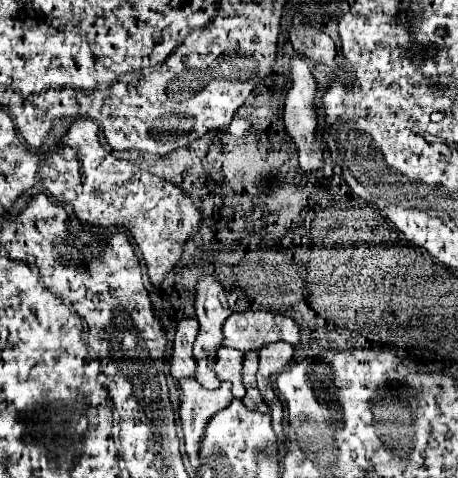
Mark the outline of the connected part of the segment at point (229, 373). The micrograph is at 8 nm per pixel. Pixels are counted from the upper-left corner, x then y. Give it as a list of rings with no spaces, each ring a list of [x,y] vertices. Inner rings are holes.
[[[221,348],[217,354],[215,362],[215,372],[219,374],[221,380],[229,380],[233,384],[233,396],[243,398],[245,396],[245,386],[241,382],[241,366],[243,366],[245,354],[233,348]]]

